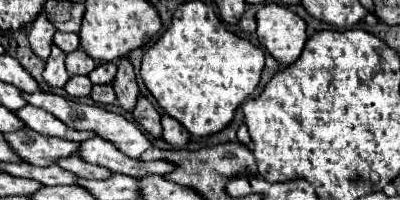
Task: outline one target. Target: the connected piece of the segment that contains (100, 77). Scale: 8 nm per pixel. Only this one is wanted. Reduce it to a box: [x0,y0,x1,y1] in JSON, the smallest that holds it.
[89,62,117,84]

